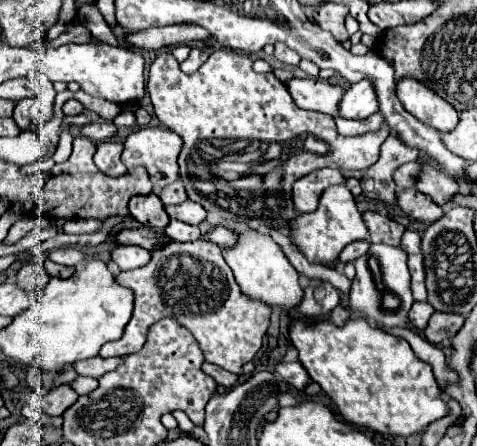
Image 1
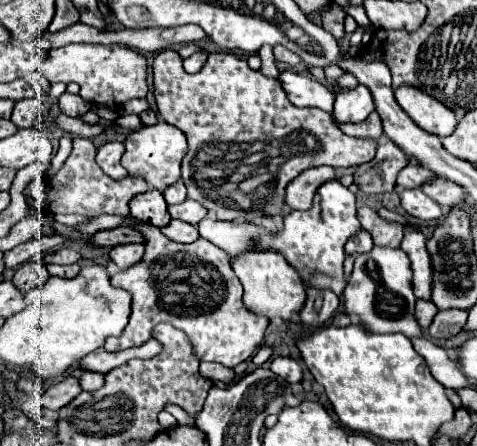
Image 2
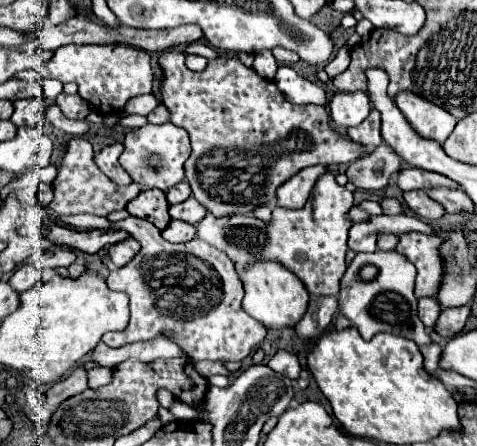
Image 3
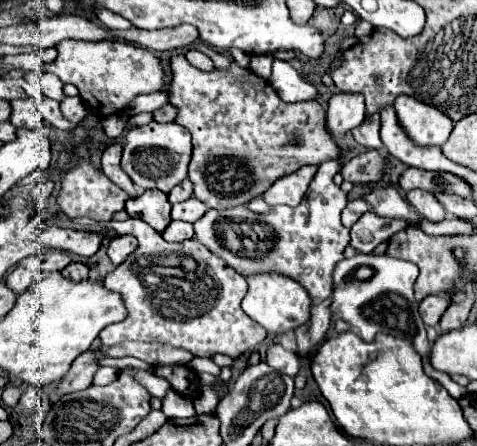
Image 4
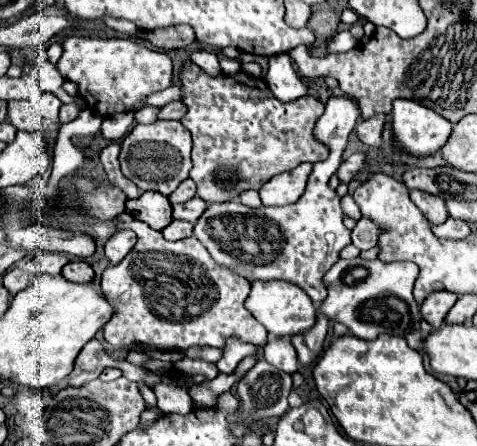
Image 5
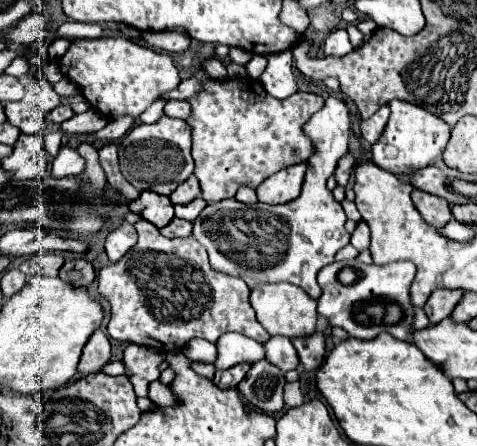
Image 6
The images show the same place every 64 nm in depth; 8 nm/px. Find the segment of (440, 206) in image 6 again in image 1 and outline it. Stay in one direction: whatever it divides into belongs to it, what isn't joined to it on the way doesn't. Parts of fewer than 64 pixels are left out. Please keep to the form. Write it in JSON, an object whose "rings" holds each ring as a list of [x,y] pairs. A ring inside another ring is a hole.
{"rings":[[[406,188],[406,190],[398,190],[396,192],[396,202],[400,206],[400,210],[420,222],[434,222],[436,218],[440,218],[444,214],[444,208],[440,208],[438,204],[434,204],[428,196],[424,196],[422,192],[418,192],[416,188]]]}

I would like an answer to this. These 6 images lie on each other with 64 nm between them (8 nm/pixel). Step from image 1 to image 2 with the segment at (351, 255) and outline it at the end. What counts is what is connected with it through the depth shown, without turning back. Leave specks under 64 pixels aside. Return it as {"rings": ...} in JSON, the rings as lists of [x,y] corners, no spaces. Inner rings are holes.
{"rings":[[[362,230],[362,232],[358,232],[356,236],[352,236],[348,242],[346,242],[346,246],[344,246],[344,250],[346,250],[346,254],[362,254],[362,252],[368,252],[368,250],[372,250],[372,238],[370,238],[370,234],[366,232],[366,230]]]}

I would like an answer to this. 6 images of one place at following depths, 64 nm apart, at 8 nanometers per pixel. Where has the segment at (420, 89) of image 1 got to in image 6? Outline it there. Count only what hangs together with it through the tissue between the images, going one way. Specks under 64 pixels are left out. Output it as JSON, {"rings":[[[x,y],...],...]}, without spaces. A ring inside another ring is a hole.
{"rings":[[[392,100],[390,110],[392,114],[384,134],[378,140],[378,144],[372,146],[372,156],[376,166],[396,174],[400,172],[410,174],[416,168],[424,168],[442,156],[442,150],[450,140],[450,126],[442,118],[404,100]]]}

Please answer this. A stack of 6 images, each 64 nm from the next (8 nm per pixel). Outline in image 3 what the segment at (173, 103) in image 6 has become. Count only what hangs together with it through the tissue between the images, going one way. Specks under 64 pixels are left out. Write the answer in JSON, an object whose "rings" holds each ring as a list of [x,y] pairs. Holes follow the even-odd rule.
{"rings":[[[158,104],[150,114],[148,114],[148,118],[146,118],[150,124],[164,124],[164,122],[168,122],[168,110],[162,106],[162,104]]]}

